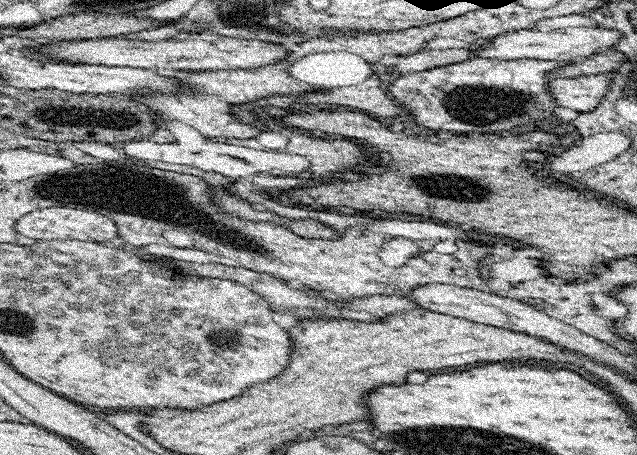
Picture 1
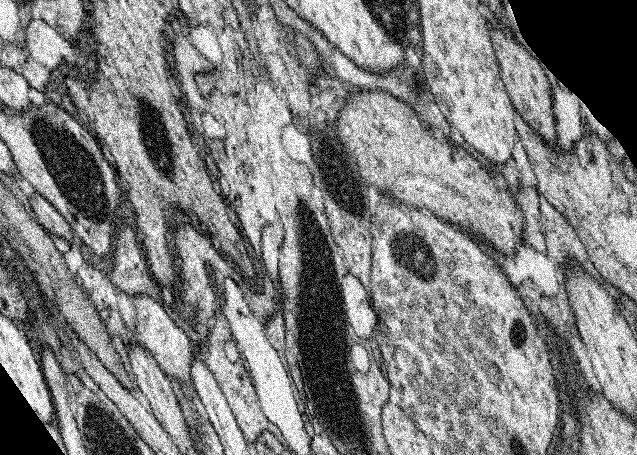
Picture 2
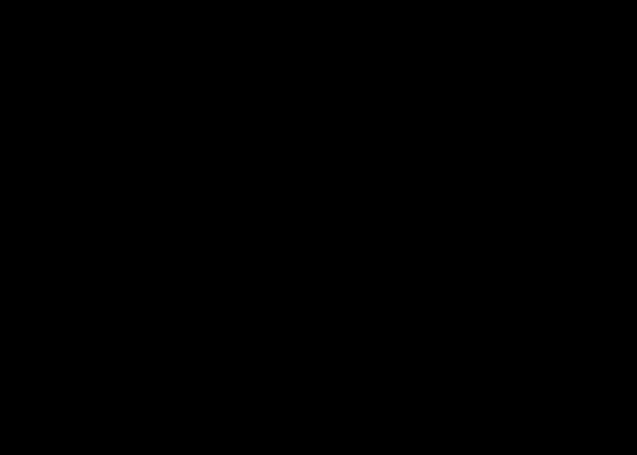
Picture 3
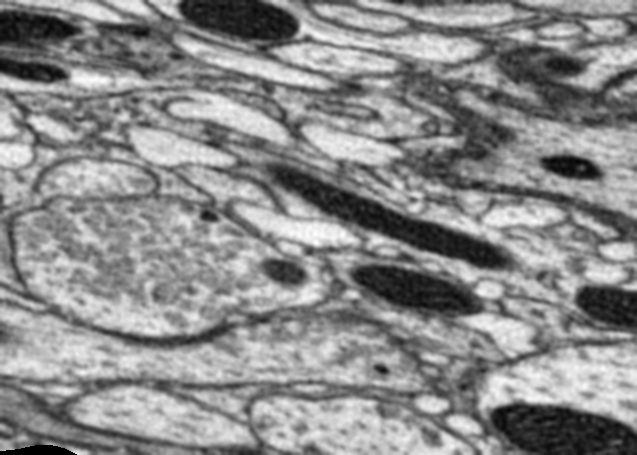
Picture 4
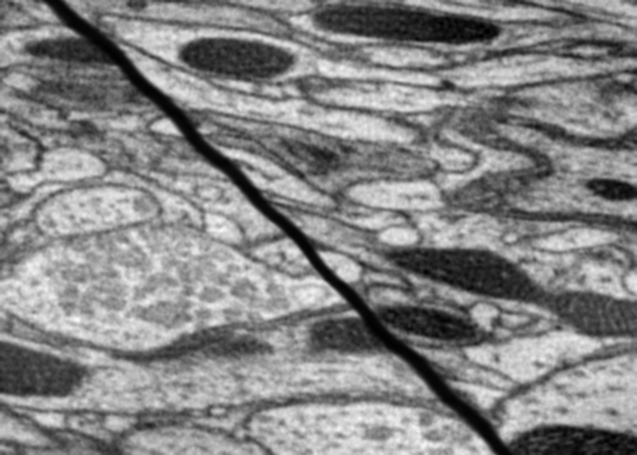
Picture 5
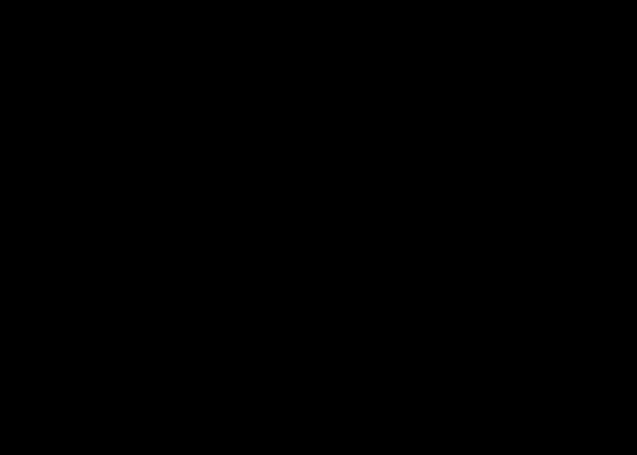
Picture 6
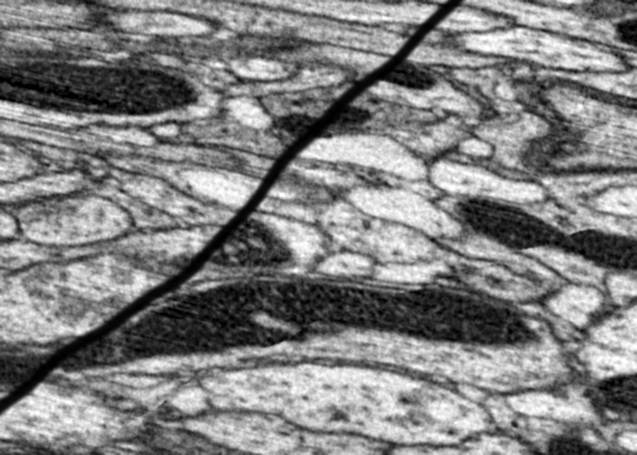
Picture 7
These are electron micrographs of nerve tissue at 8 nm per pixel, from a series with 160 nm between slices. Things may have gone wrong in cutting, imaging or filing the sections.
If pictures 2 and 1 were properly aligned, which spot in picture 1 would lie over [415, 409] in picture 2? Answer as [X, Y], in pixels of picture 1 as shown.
[97, 254]

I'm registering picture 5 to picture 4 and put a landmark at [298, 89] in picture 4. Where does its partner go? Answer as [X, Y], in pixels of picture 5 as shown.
[299, 130]

